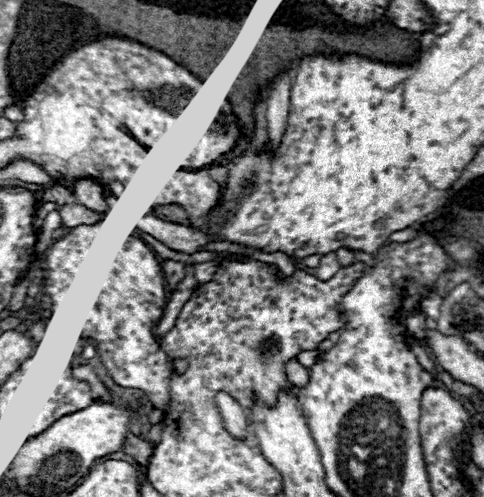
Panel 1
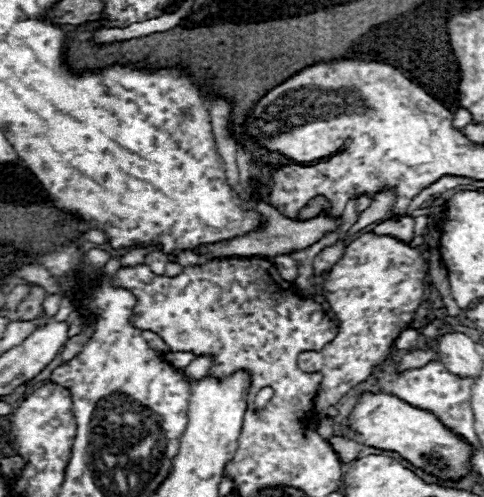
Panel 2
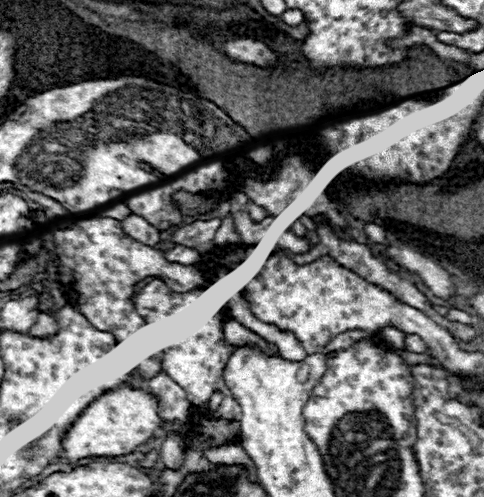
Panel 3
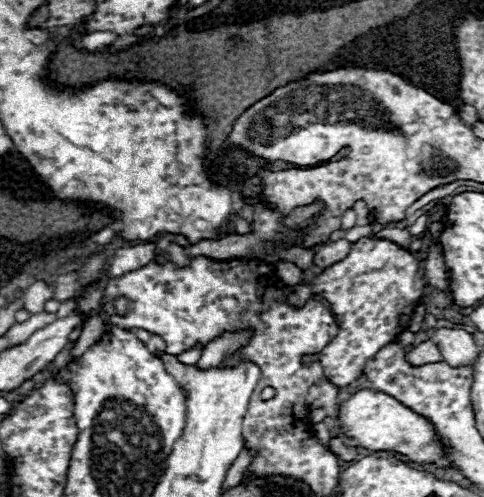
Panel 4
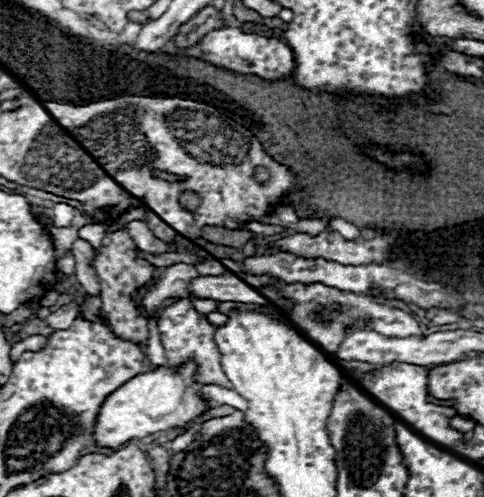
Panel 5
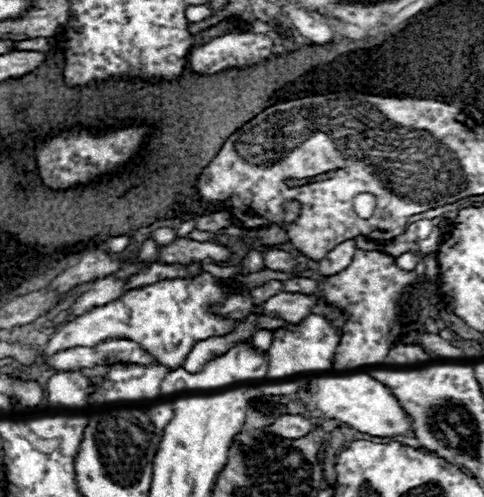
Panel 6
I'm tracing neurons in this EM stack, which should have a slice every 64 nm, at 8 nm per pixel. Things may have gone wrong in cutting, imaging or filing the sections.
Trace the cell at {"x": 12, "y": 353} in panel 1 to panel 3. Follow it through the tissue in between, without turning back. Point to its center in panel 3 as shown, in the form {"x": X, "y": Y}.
{"x": 18, "y": 316}

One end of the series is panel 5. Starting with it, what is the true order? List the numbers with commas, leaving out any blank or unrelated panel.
5, 6, 3, 4, 2, 1

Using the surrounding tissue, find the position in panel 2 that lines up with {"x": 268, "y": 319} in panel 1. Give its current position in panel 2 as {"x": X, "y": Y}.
{"x": 217, "y": 318}

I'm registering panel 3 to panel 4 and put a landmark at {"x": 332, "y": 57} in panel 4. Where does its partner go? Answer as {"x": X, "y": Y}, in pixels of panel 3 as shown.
{"x": 149, "y": 58}

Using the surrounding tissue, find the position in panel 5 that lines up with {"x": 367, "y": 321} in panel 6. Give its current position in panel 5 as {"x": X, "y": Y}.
{"x": 122, "y": 302}

